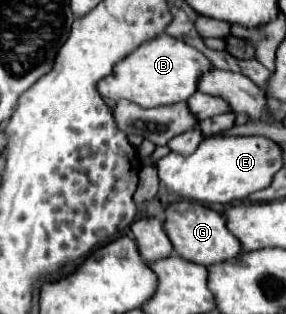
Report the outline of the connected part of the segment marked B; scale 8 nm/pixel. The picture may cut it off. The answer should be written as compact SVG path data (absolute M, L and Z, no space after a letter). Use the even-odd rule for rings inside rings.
M159 35L141 43L133 53L121 59L113 73L97 83L97 89L103 97L111 101L127 99L141 107L159 107L187 101L199 87L199 79L213 69L213 63L195 47L187 45L183 39L171 35Z

